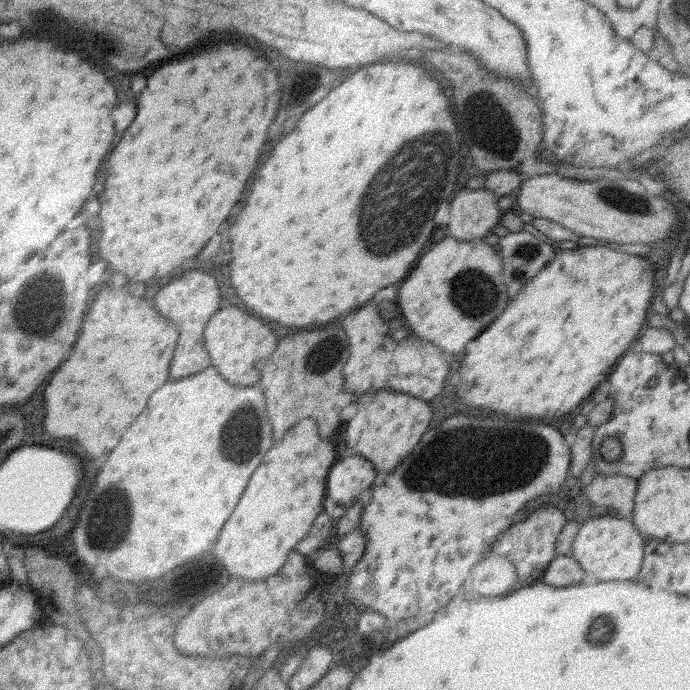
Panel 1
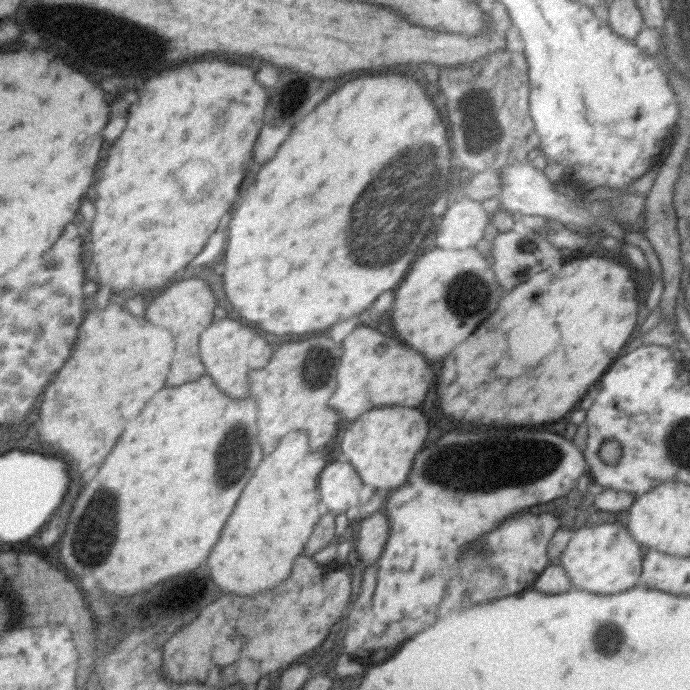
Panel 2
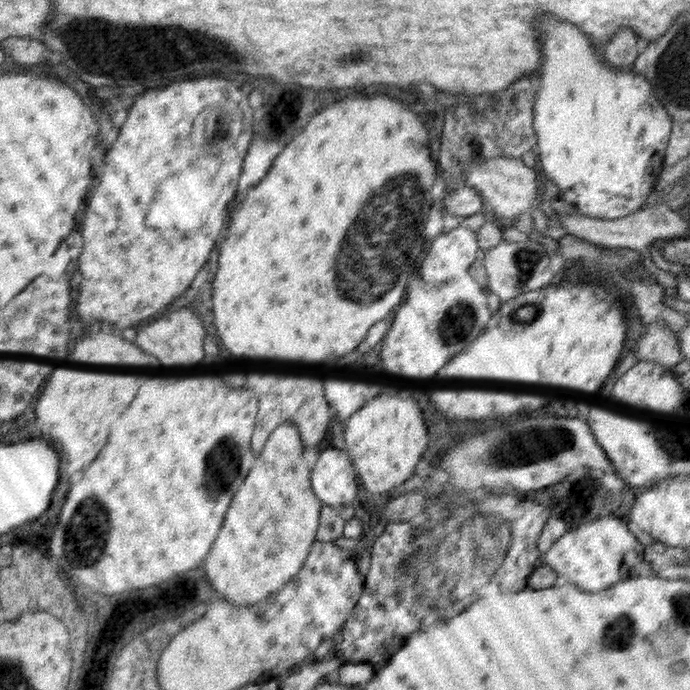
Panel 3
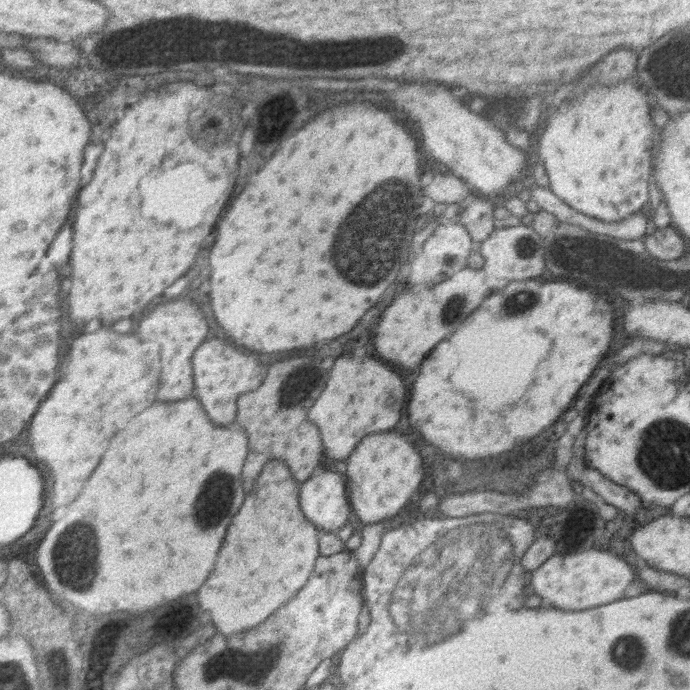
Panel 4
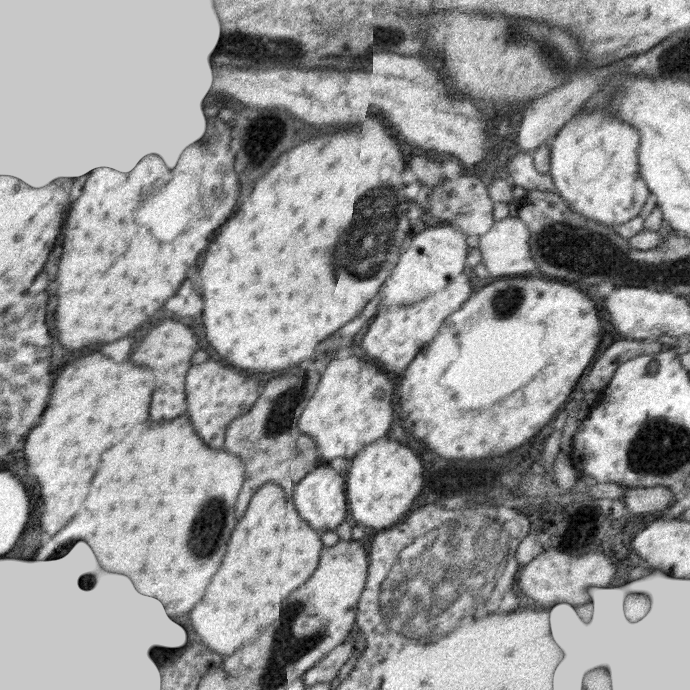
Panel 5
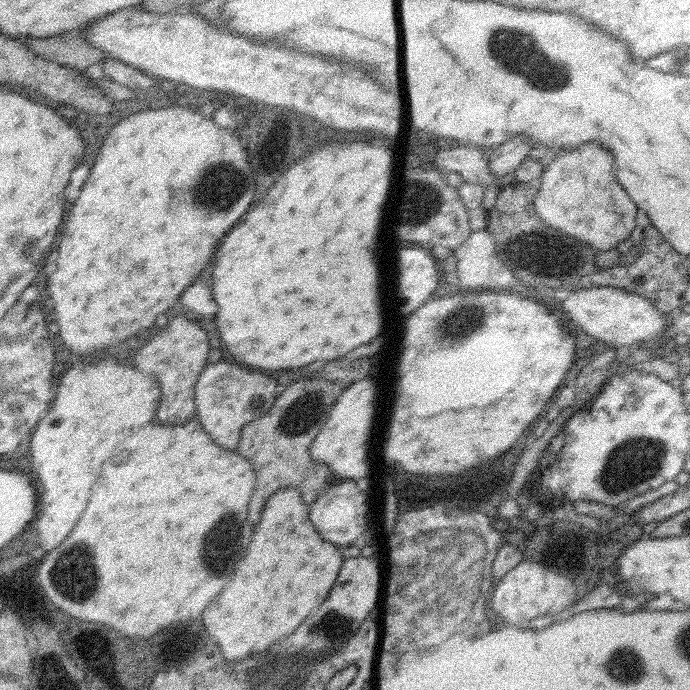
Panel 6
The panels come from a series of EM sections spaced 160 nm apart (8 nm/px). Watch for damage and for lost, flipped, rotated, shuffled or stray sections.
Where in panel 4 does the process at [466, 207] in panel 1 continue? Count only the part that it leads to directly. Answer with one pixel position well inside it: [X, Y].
[444, 253]

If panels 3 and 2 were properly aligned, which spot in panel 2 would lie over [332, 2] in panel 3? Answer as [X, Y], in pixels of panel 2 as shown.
[332, 0]

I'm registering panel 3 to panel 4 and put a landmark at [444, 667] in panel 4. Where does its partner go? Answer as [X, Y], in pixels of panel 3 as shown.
[445, 661]

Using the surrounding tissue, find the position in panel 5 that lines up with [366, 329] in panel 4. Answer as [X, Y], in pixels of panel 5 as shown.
[367, 320]

